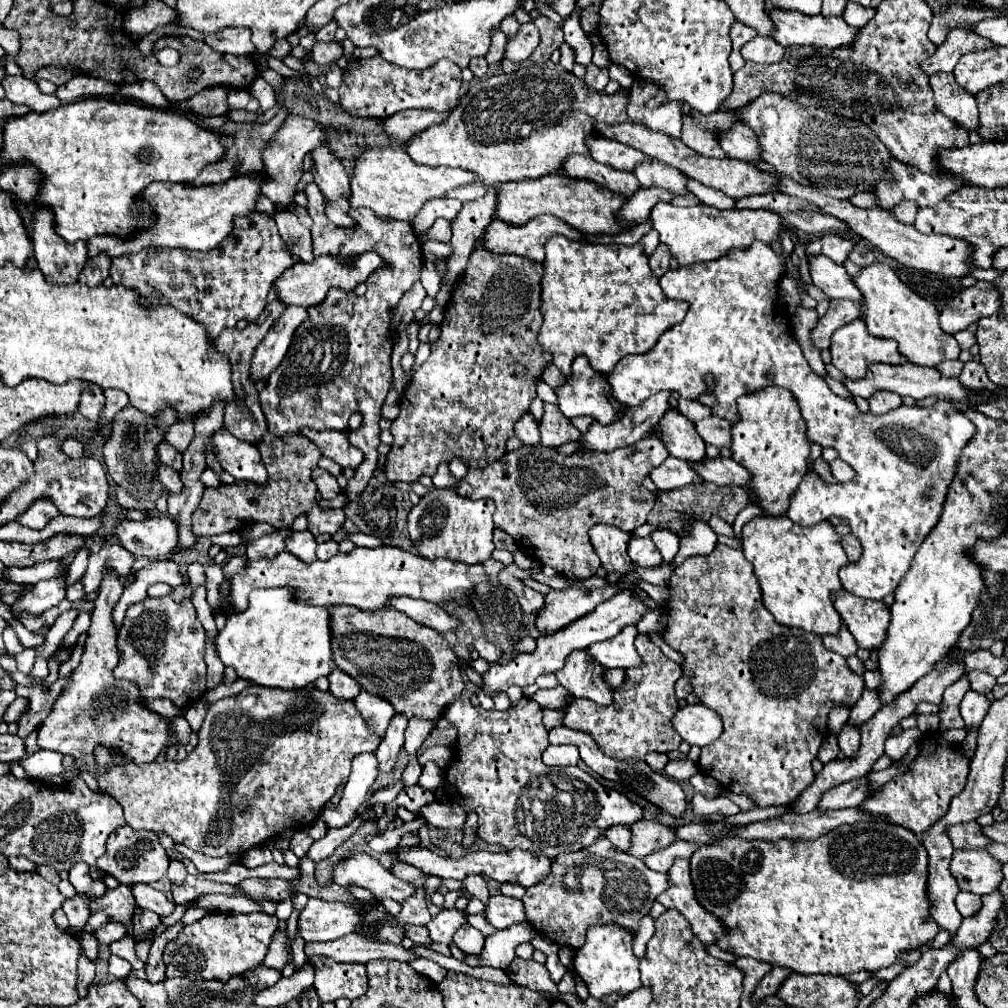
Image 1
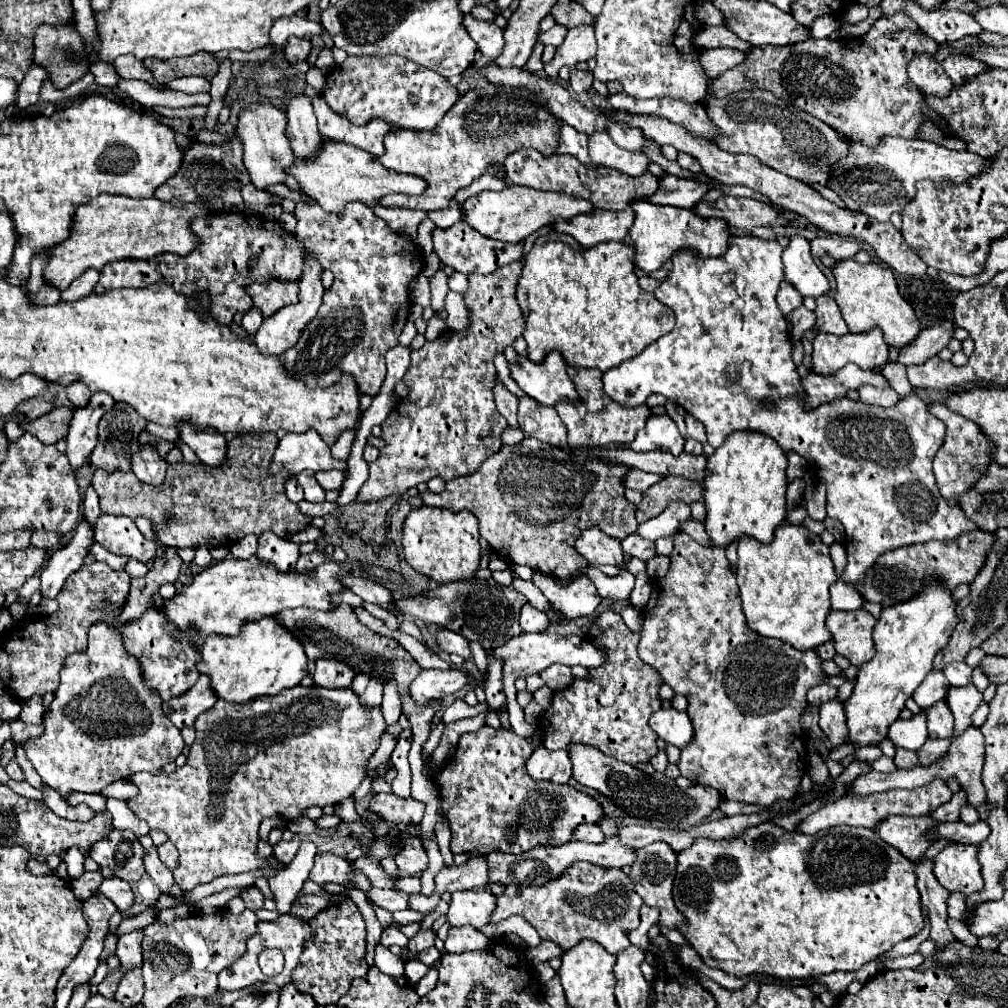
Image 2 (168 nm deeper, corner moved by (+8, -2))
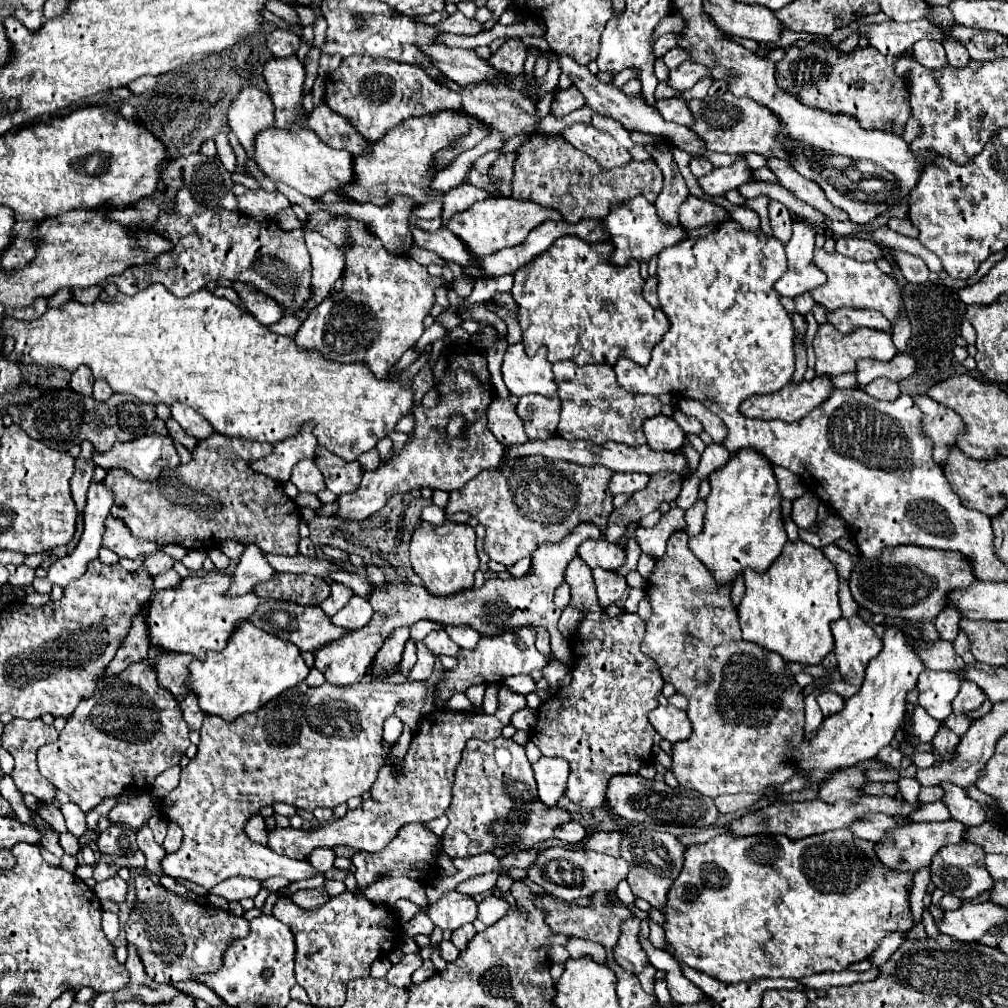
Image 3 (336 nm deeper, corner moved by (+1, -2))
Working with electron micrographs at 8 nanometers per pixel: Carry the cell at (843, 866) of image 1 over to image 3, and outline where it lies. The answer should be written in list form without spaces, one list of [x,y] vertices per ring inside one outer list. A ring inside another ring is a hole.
[[[837,829],[837,831],[827,831],[823,835],[811,835],[805,839],[789,839],[787,835],[719,835],[713,837],[707,843],[693,845],[685,849],[685,863],[671,885],[667,909],[665,909],[665,935],[669,941],[667,951],[671,951],[679,961],[687,963],[689,967],[703,971],[723,983],[735,985],[735,983],[745,983],[745,981],[755,981],[755,979],[767,979],[767,977],[787,977],[787,979],[801,979],[813,973],[823,973],[823,971],[843,971],[851,963],[869,959],[873,951],[877,949],[879,941],[891,933],[907,933],[915,921],[911,915],[909,907],[909,889],[913,885],[913,873],[911,871],[899,871],[899,869],[889,869],[883,865],[875,853],[875,843],[865,841],[861,837],[855,837],[849,829]]]

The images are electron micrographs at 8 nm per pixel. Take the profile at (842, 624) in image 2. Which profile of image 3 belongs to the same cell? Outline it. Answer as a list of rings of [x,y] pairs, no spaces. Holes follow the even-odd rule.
[[[841,617],[831,627],[835,637],[837,667],[851,685],[861,685],[867,663],[881,651],[881,639],[873,627],[859,617]]]

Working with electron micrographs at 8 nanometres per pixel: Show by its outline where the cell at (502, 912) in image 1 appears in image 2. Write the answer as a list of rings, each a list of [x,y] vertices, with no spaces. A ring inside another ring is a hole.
[[[456,891],[452,893],[452,901],[446,913],[446,923],[450,927],[472,925],[480,929],[488,923],[490,913],[496,907],[496,897],[490,891]]]

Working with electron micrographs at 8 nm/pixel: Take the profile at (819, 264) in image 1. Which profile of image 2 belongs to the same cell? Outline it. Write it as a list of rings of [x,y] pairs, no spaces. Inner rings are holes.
[[[792,235],[790,245],[782,253],[784,279],[792,283],[800,295],[820,297],[830,291],[826,275],[816,267],[810,255],[810,243],[802,235]]]

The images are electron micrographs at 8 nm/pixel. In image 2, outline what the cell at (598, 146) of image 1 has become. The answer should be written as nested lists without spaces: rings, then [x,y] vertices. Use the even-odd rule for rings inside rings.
[[[556,117],[556,123],[560,127],[560,141],[558,141],[556,153],[570,153],[580,163],[584,163],[588,167],[594,167],[594,163],[588,157],[588,135],[578,133],[574,127],[568,127],[568,123],[564,123],[558,117]]]

